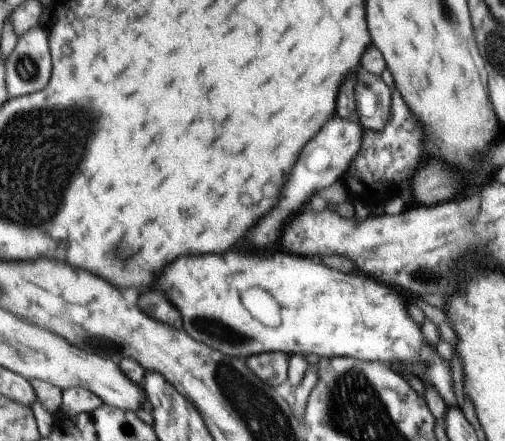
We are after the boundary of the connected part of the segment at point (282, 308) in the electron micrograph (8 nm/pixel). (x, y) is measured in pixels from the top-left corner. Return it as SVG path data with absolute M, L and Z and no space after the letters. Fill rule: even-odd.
M226 250L222 254L210 256L182 256L170 268L164 268L154 284L156 290L166 294L170 302L178 308L186 332L206 346L214 350L222 350L228 356L247 359L262 353L283 352L287 355L318 354L321 358L354 357L363 361L386 363L393 371L394 364L419 377L424 384L432 383L440 393L446 405L457 405L452 389L450 363L445 362L436 347L429 345L422 338L421 324L416 323L406 312L406 302L402 296L392 292L388 286L374 282L364 274L342 274L326 268L312 258L300 258L290 254L278 254L274 258L250 256L236 250ZM252 290L268 296L272 304L266 306L264 312L272 314L274 322L258 320L246 302L242 302L244 294Z

